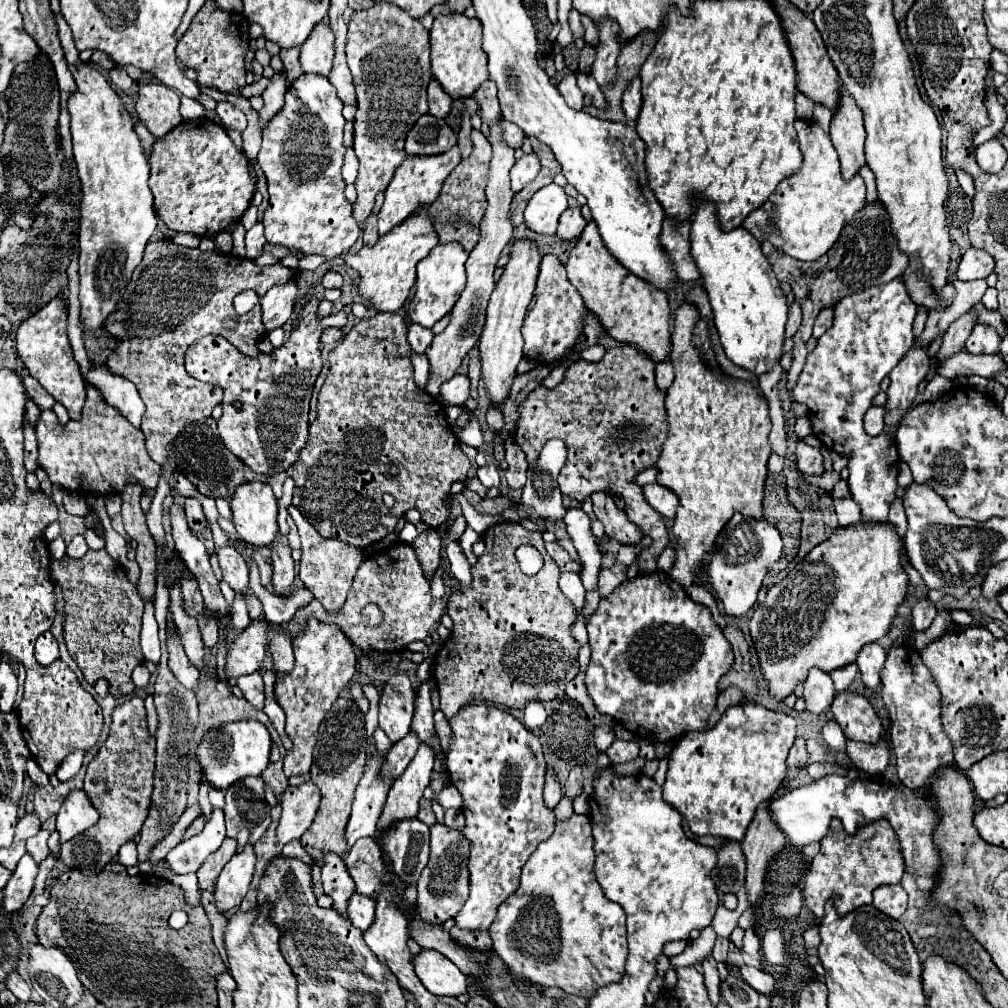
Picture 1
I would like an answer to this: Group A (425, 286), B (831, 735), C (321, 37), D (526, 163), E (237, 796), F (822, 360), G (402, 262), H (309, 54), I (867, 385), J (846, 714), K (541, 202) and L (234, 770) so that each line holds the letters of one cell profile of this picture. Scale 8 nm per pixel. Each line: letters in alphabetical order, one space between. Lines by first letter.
A
B
C H
D
E
F I
G
J
K
L

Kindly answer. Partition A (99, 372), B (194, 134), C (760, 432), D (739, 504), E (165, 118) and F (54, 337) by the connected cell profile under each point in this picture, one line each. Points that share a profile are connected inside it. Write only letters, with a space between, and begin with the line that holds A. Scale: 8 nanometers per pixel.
A
B
C D
E
F

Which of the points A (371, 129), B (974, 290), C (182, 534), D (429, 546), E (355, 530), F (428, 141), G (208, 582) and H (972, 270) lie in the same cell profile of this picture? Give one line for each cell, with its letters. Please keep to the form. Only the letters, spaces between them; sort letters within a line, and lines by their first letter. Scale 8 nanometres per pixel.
A
B
C G
D
E
F
H

